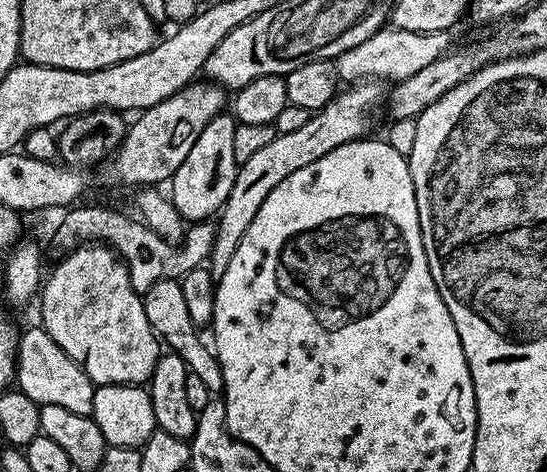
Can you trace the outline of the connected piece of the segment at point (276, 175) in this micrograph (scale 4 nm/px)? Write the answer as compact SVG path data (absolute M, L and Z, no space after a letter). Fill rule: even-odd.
M359 81L350 86L347 91L338 92L324 108L314 112L310 119L299 127L298 131L276 134L274 138L257 148L245 161L238 166L235 184L225 200L224 207L218 216L217 233L211 249L210 270L217 275L225 272L234 251L237 250L247 227L254 221L263 200L269 197L287 177L297 170L309 166L311 163L329 154L335 147L343 146L347 142L358 140L366 133L365 117L369 107L380 97L381 91L370 82Z

